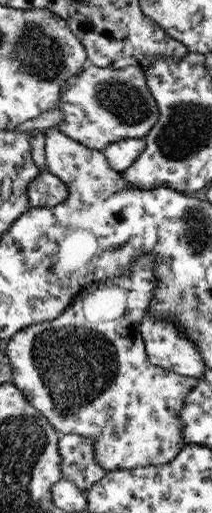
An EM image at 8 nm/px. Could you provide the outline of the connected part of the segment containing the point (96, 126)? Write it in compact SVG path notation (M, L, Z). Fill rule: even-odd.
M87 64L75 83L65 88L61 111L63 121L57 128L67 137L99 151L117 141L144 138L159 119L158 102L140 66L115 69Z

